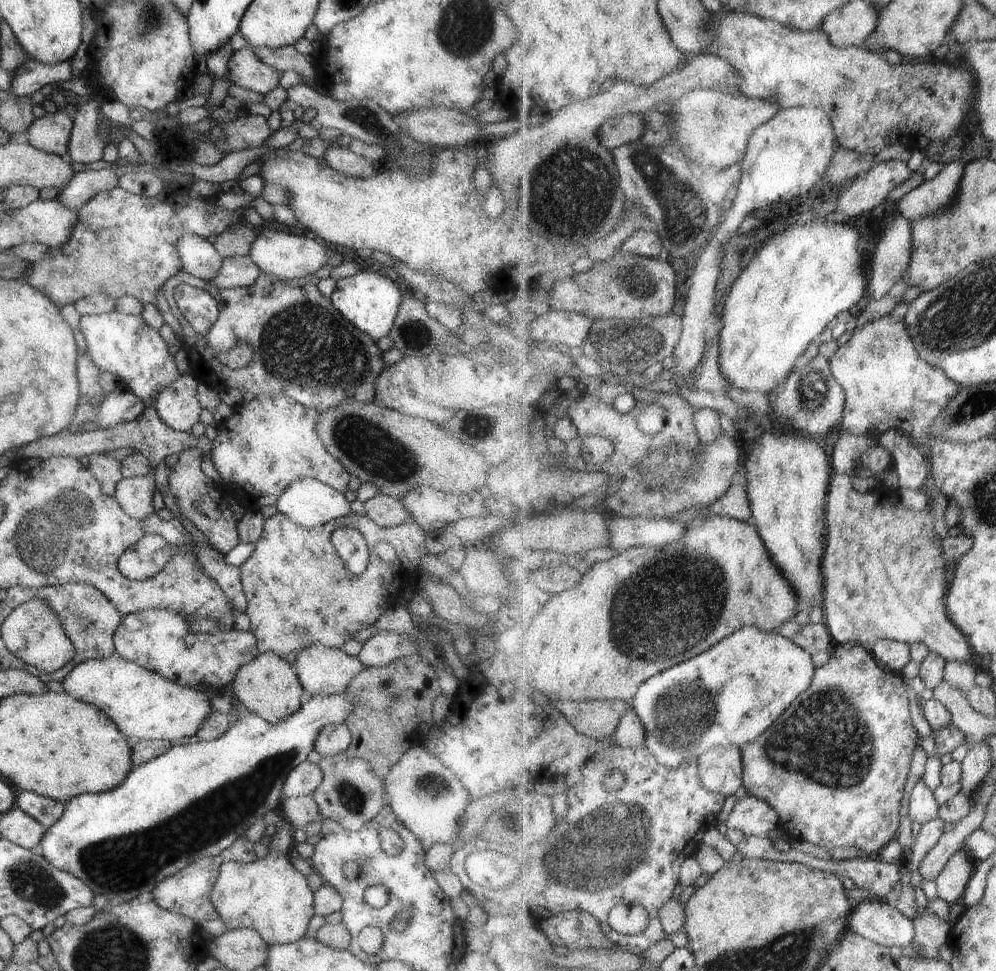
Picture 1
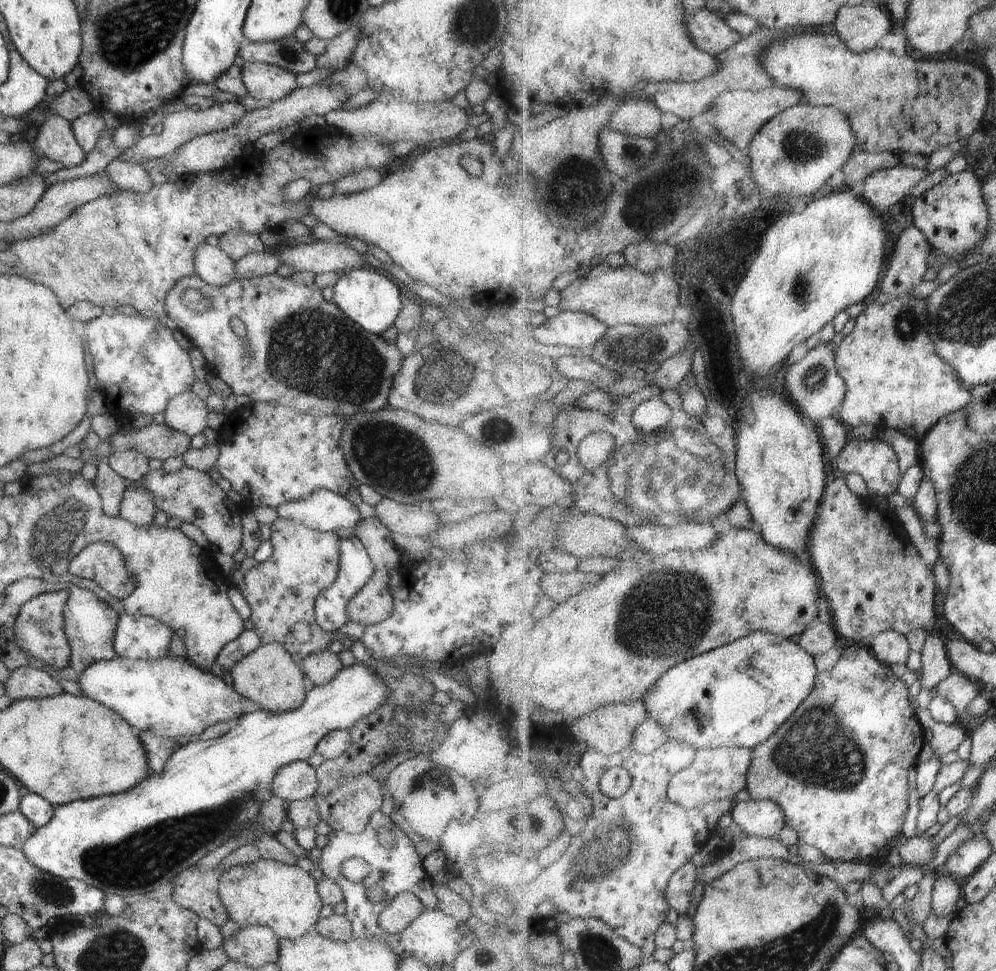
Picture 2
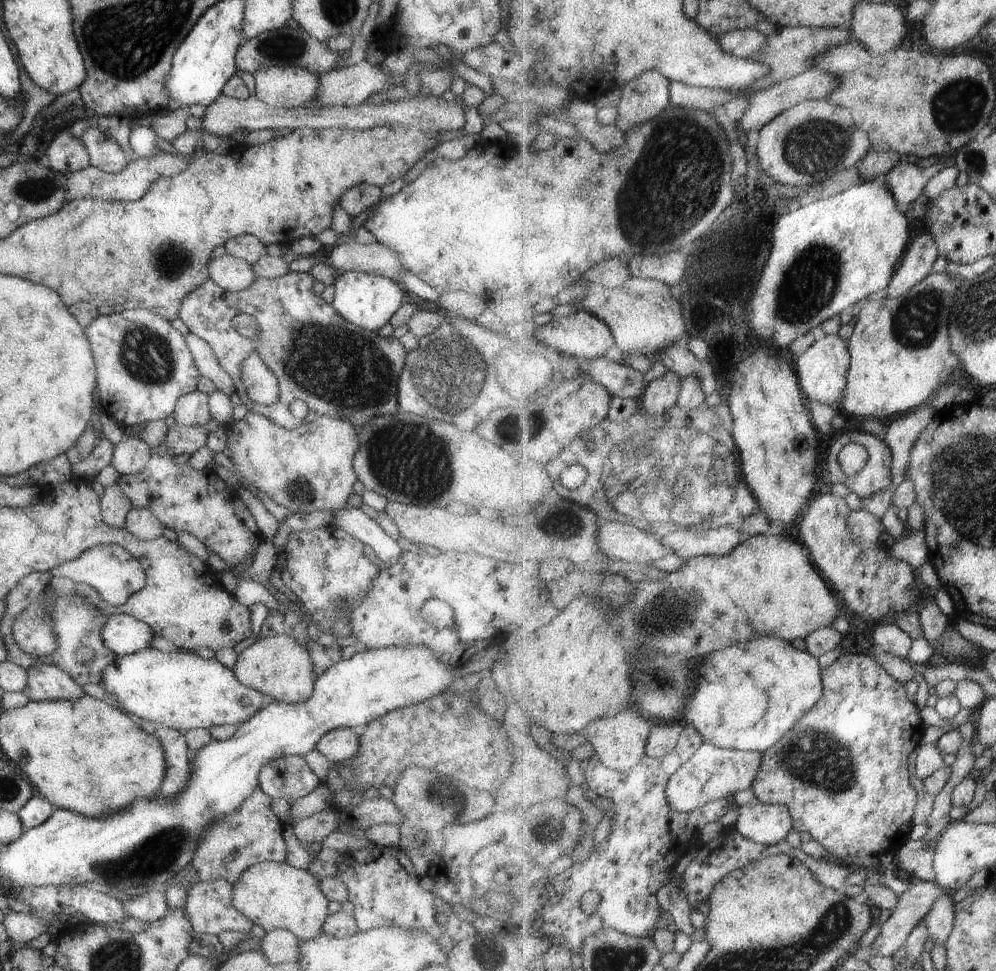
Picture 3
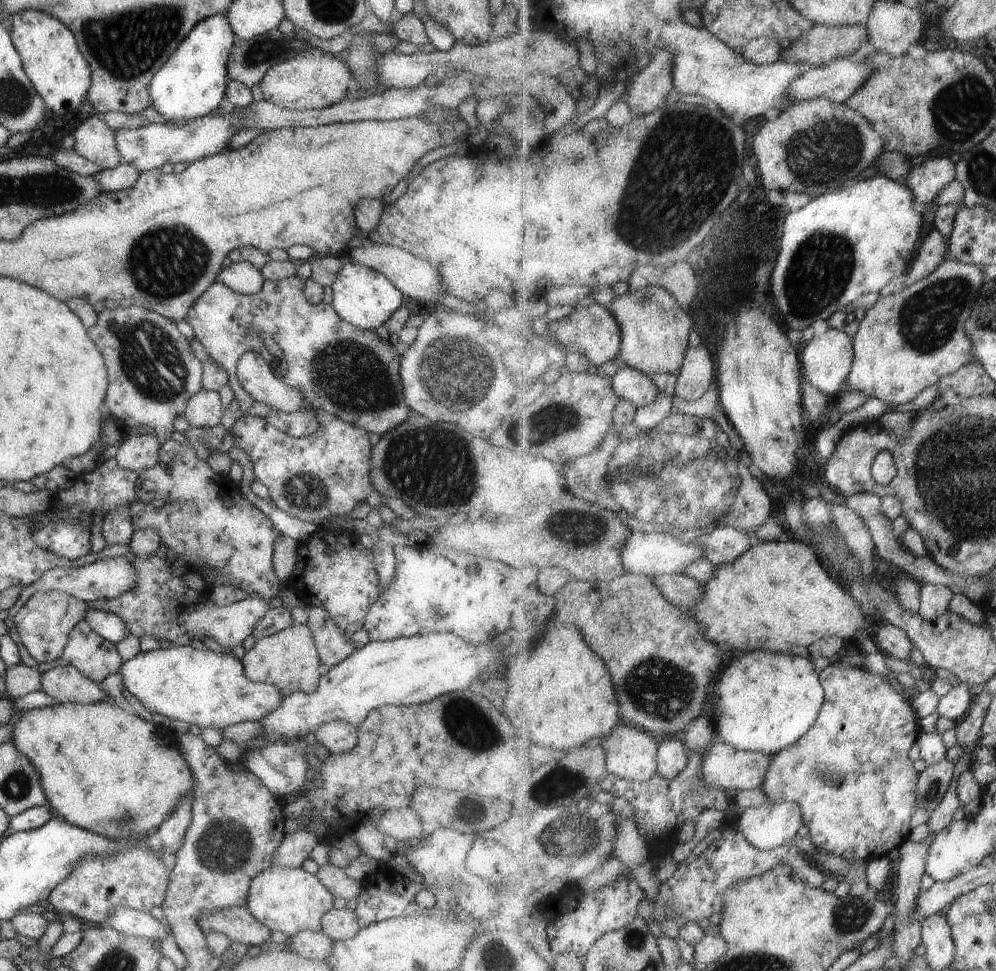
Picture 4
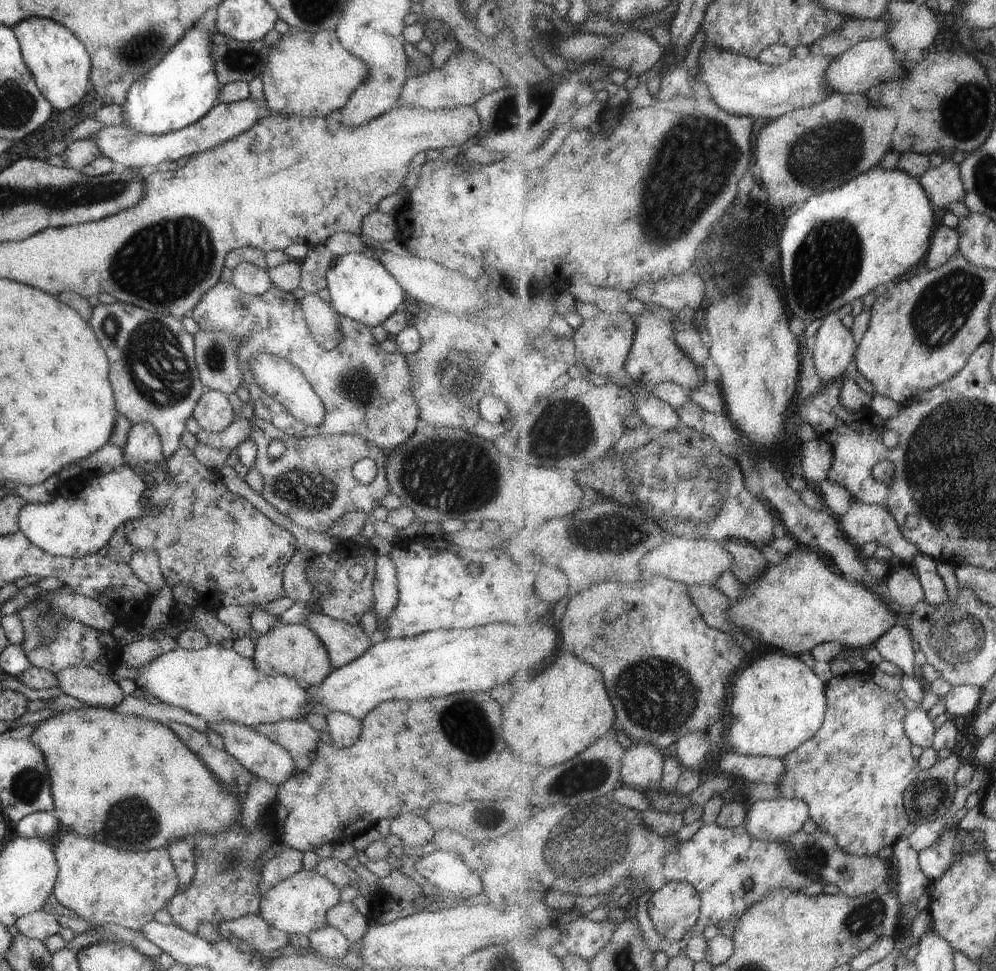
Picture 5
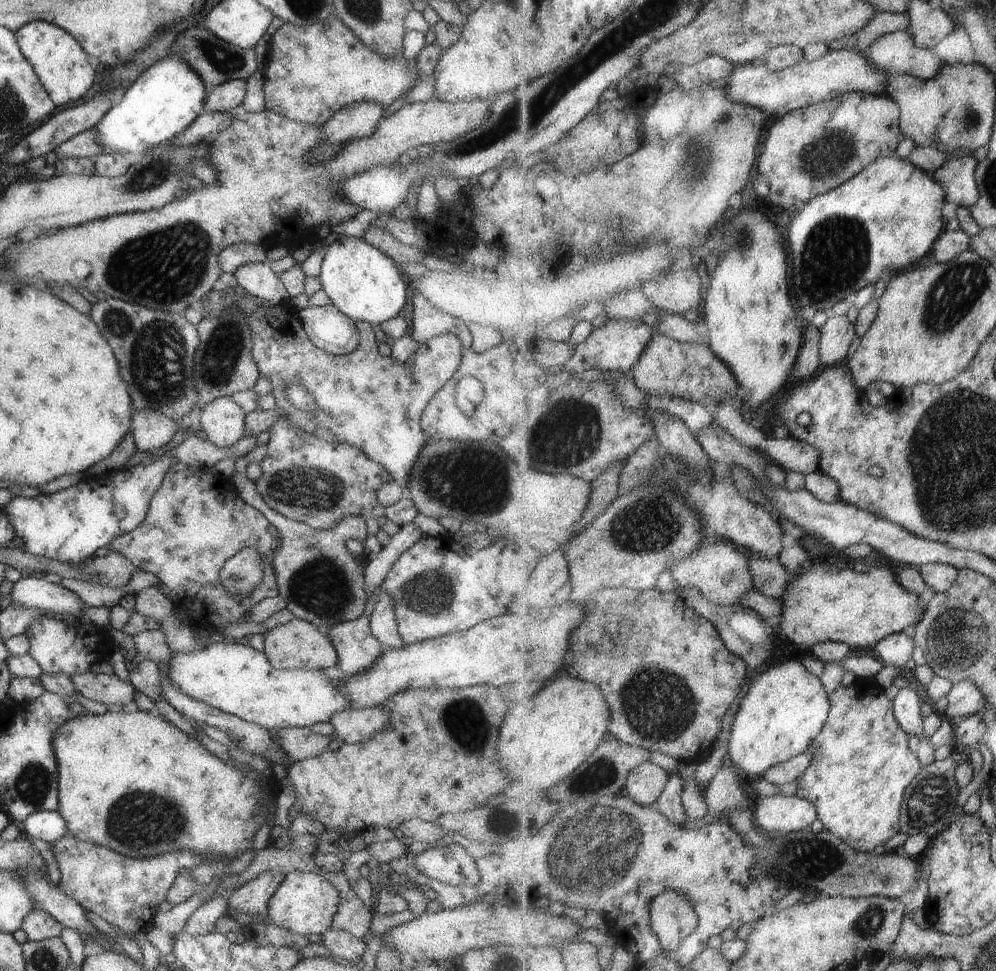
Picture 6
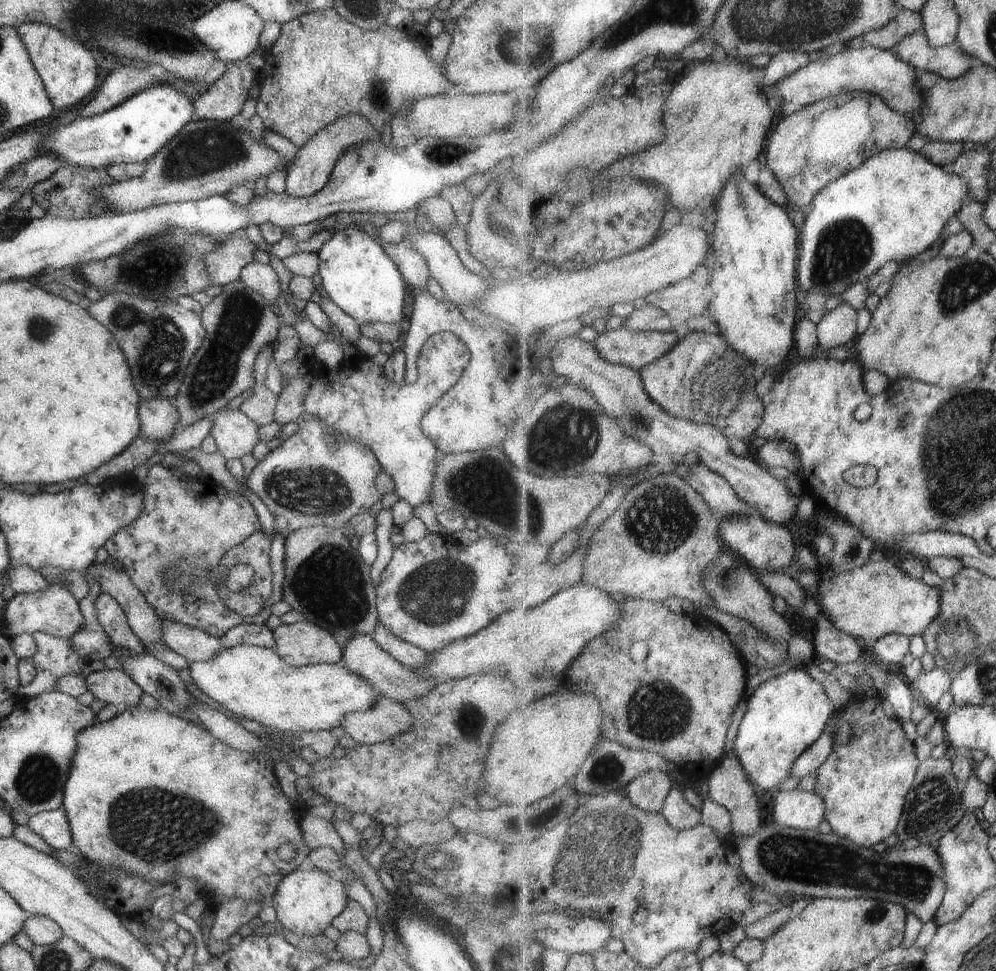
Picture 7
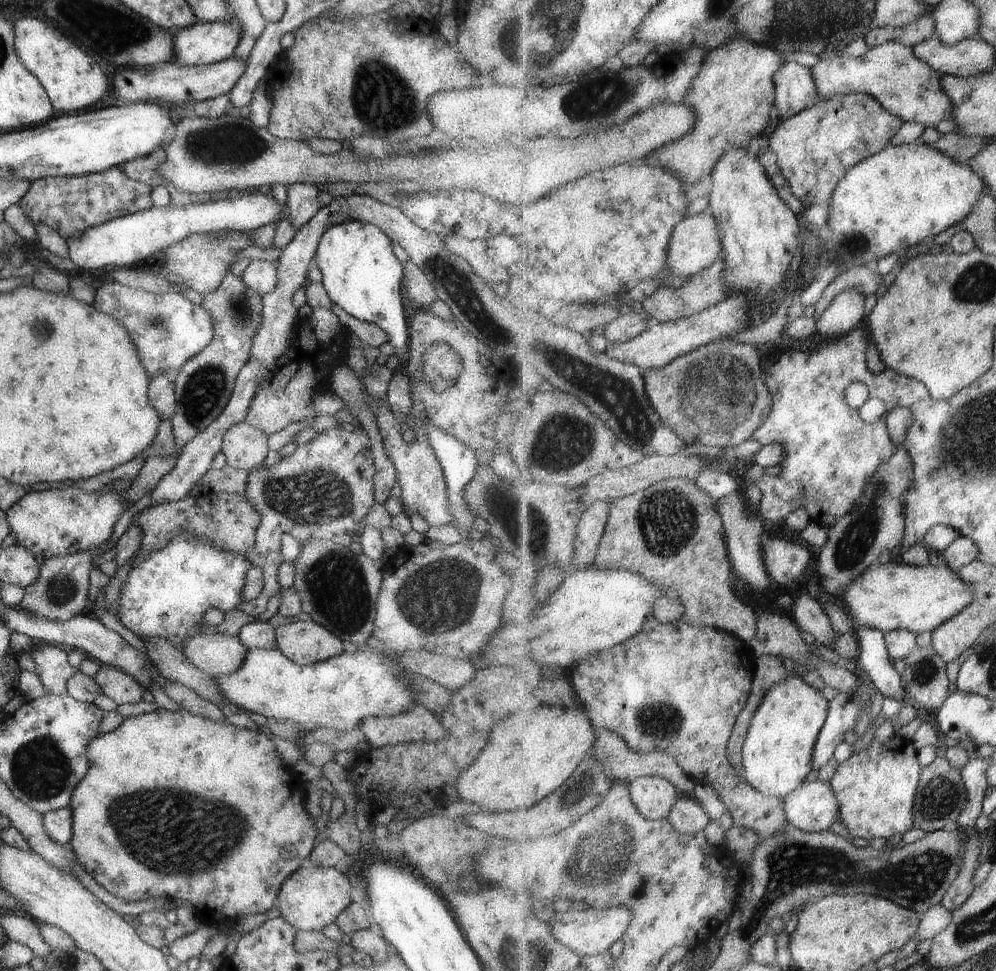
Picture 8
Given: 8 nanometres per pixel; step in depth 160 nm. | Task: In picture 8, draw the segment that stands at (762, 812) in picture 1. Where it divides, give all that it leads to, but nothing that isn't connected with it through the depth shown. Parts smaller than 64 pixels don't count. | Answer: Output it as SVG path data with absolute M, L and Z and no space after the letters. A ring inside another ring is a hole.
M814 780L804 783L783 798L788 822L802 831L828 831L840 820L840 804L832 784Z

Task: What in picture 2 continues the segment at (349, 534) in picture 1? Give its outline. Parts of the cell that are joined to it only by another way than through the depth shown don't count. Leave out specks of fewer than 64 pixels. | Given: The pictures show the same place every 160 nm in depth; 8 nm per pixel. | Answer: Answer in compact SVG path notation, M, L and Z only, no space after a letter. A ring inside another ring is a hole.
M354 536L339 540L339 568L337 577L331 586L321 590L314 601L314 620L323 631L334 632L347 622L347 600L359 592L359 588L366 584L369 576L373 574L373 566L370 564L365 548Z

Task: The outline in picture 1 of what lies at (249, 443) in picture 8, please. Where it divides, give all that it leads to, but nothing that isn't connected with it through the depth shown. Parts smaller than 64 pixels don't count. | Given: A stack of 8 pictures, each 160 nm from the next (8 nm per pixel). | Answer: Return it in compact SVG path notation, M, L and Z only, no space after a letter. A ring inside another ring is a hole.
M185 368L173 384L157 394L154 410L171 430L188 433L198 422L202 408L196 398L196 388L200 380Z

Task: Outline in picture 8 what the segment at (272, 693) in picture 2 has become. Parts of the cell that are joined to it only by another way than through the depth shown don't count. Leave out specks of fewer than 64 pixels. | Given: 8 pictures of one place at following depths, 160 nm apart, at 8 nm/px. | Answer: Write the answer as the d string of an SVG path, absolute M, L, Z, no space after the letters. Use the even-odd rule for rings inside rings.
M311 619L279 626L274 635L276 648L298 665L322 661L343 651L342 642Z

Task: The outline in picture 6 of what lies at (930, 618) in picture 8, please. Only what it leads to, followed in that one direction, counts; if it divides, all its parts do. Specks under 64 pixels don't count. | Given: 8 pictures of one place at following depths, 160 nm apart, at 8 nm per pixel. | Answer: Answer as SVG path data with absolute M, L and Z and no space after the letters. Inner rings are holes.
M828 563L811 564L792 576L782 598L781 620L773 624L774 634L792 643L794 651L811 653L814 645L835 641L851 648L875 648L890 634L919 624L925 612L916 593L910 593L887 568L872 566L867 573L835 572Z

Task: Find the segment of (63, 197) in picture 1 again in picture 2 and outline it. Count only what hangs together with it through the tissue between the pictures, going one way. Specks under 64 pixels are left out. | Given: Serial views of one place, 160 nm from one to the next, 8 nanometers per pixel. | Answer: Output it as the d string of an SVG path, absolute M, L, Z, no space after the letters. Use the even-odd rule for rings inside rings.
M237 100L217 103L218 104L213 104L213 106L207 108L207 110L195 111L189 108L183 108L176 112L163 114L161 120L159 120L163 130L161 130L159 134L151 133L149 136L140 137L129 149L123 149L123 152L119 154L118 158L125 160L125 162L131 162L131 164L141 165L141 160L147 160L147 158L158 159L194 137L209 134L209 132L225 130L225 128L233 126L241 116L245 116L245 114L249 112L246 111L240 104L240 101L238 102Z

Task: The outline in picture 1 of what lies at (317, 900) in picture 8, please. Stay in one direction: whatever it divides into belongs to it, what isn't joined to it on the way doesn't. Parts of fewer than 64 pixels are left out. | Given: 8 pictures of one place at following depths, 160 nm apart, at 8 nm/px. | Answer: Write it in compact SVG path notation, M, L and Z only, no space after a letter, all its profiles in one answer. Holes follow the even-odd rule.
M284 820L281 826L270 829L267 835L267 856L257 857L249 863L232 860L221 864L209 901L225 928L251 928L259 932L268 946L294 942L306 935L309 920L314 916L312 892L305 876L289 862L292 831L293 827ZM286 855L288 858L285 858Z

